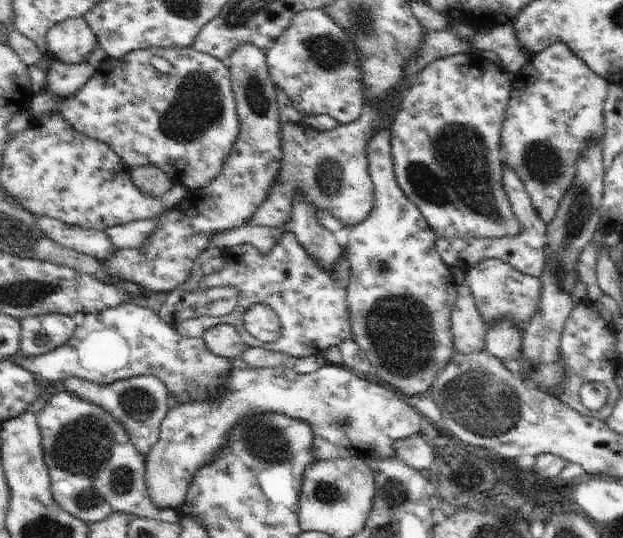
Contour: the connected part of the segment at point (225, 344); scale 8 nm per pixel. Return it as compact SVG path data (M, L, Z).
M228 323L208 329L202 337L206 348L219 357L237 359L248 348L241 334Z

